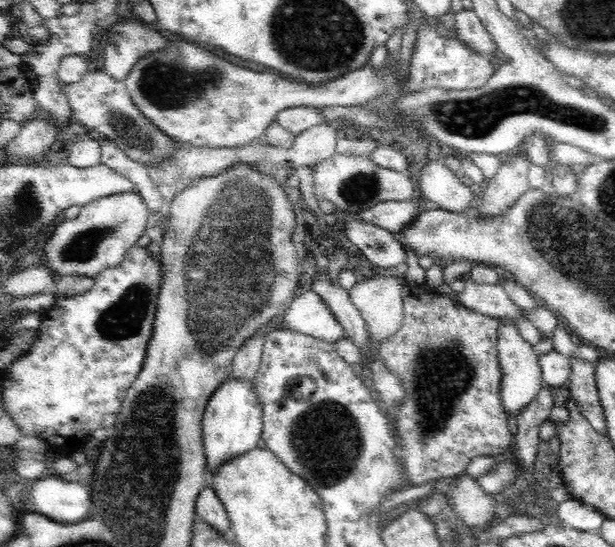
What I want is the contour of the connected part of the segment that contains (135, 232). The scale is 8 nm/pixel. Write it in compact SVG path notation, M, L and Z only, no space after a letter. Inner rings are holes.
M129 191L109 197L101 197L91 203L80 206L80 212L74 219L65 218L57 223L43 249L43 267L48 267L56 279L81 275L94 277L109 267L117 267L123 261L129 249L133 249L144 235L147 225L148 209L140 193Z

